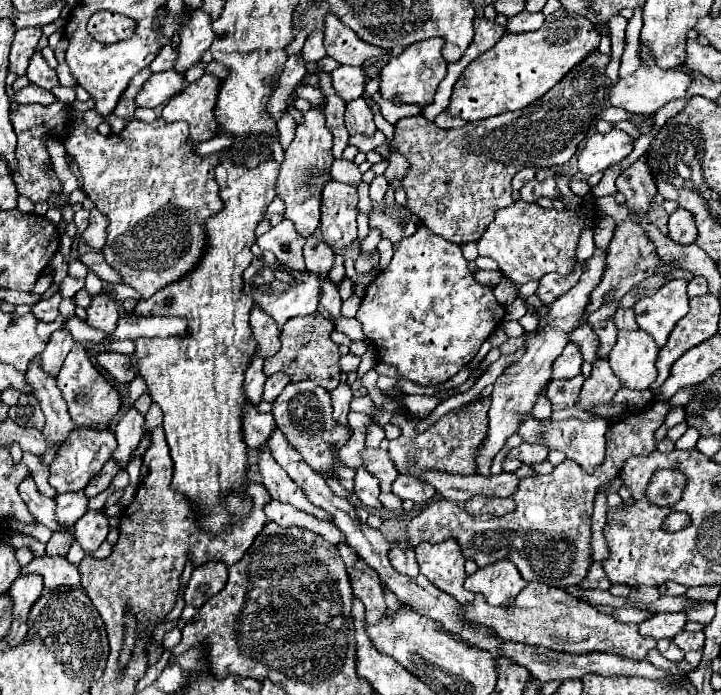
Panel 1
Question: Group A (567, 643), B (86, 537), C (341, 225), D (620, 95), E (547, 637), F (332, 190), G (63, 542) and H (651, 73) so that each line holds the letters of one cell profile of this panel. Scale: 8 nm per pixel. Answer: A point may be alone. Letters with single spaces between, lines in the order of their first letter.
A E
B
C F
D H
G

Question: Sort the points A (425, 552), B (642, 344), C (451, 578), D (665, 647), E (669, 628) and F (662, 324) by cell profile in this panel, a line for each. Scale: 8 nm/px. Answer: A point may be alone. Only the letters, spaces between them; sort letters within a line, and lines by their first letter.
A C
B
D
E
F

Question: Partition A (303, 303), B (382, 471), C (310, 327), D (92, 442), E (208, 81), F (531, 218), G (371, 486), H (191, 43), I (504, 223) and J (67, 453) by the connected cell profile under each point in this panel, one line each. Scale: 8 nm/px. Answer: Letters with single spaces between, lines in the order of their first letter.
A
B
C
D J
E
F I
G
H

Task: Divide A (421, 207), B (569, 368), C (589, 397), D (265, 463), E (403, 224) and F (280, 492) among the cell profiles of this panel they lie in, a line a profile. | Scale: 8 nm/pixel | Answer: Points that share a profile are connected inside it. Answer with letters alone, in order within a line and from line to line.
A
B
C
D F
E

